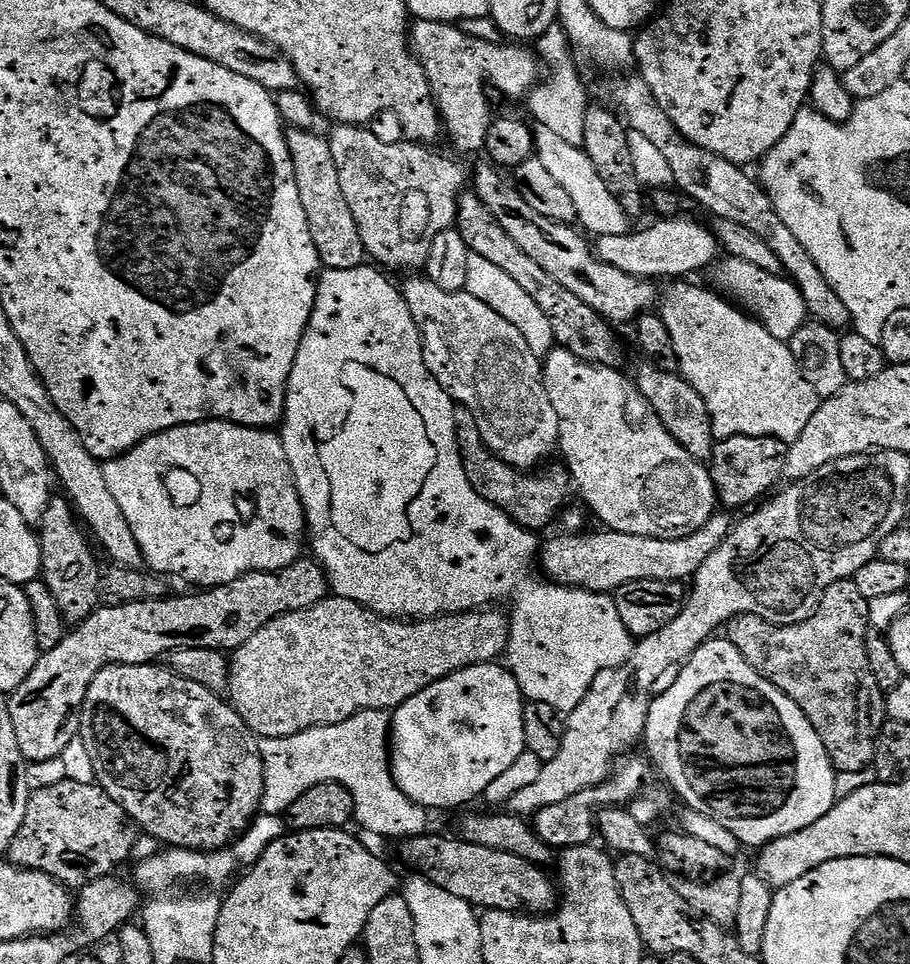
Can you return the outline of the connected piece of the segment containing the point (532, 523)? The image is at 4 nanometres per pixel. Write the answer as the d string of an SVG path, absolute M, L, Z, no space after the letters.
M457 407L454 422L466 478L470 478L470 486L474 486L476 493L486 502L490 502L507 519L509 516L520 527L517 529L540 534L543 528L550 527L552 523L555 525L562 509L569 503L567 501L568 488L570 489L572 484L572 476L567 467L560 462L549 463L535 474L525 474L523 471L510 467L505 460L500 460L493 452L489 452L483 440L480 439L478 422L474 414L470 414L470 410Z

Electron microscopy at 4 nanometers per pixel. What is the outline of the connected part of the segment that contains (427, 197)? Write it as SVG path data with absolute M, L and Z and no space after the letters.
M336 124L333 127L332 136L327 137L330 146L330 154L334 154L334 166L338 166L338 183L342 185L342 194L346 197L346 203L350 205L350 214L354 214L354 222L358 222L358 234L362 234L362 246L365 253L369 257L372 256L377 265L381 269L389 270L393 268L396 272L408 272L404 274L412 274L417 270L423 269L428 263L428 255L430 254L430 246L434 242L434 238L438 238L438 234L442 234L448 228L453 227L456 223L456 209L460 204L460 197L465 191L464 185L464 168L460 164L455 164L448 156L443 156L440 152L432 152L431 147L415 142L403 142L404 144L387 144L384 140L379 140L368 126L358 124Z

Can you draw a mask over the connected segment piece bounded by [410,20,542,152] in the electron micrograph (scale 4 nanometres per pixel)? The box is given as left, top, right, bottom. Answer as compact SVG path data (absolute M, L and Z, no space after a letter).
M416 20L411 25L410 47L430 82L446 136L464 152L481 151L492 126L494 113L488 101L488 84L516 100L527 97L541 79L542 64L535 51L527 52L527 47L507 43L491 44L468 37L456 24Z

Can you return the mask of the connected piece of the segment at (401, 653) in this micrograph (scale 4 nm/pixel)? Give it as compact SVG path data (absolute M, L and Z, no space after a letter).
M332 594L306 610L291 612L262 626L250 642L231 653L227 695L242 722L265 740L346 722L346 718L362 710L394 710L451 672L499 661L508 646L510 623L509 617L500 612L458 612L409 622L380 616L358 602Z

